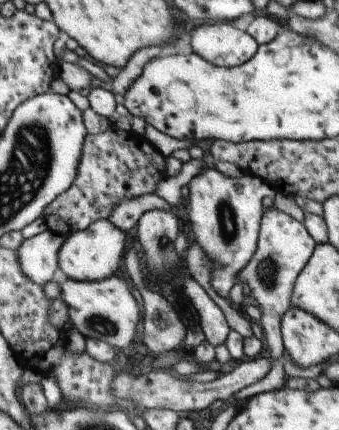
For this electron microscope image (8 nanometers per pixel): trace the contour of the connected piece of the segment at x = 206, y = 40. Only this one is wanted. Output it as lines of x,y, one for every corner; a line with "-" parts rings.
221,21
201,24
190,30
191,48
219,67
237,67
252,59
258,44
246,31

